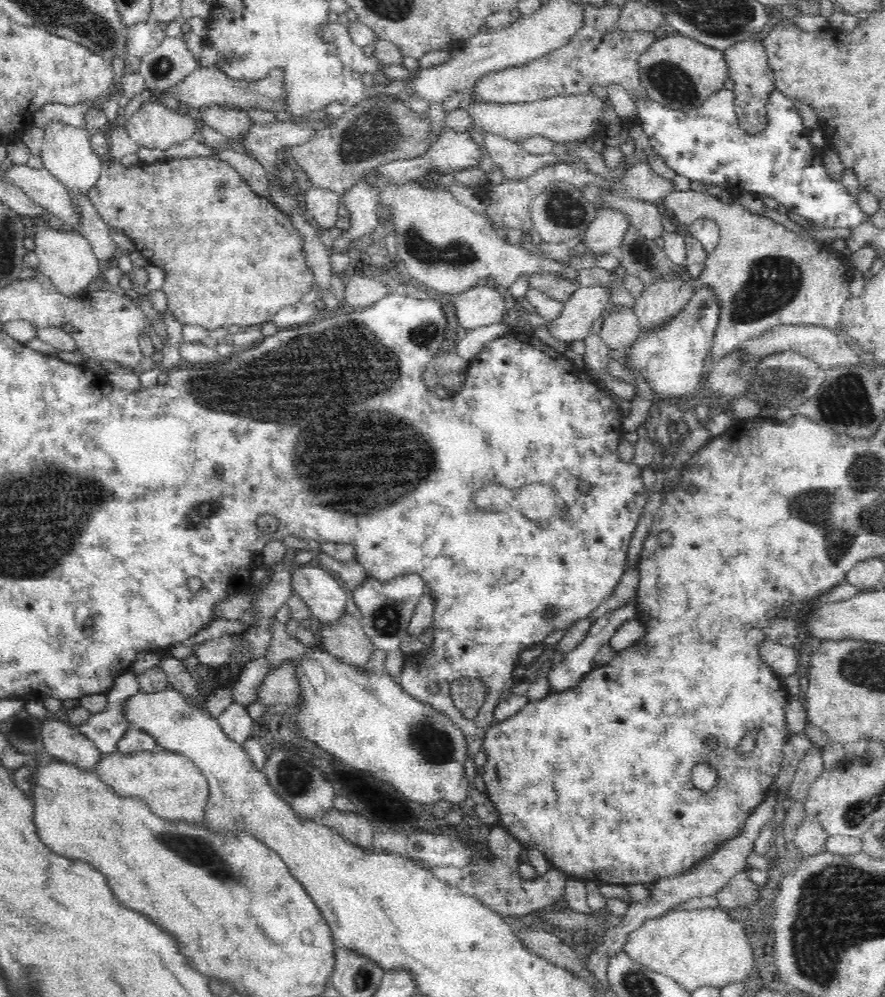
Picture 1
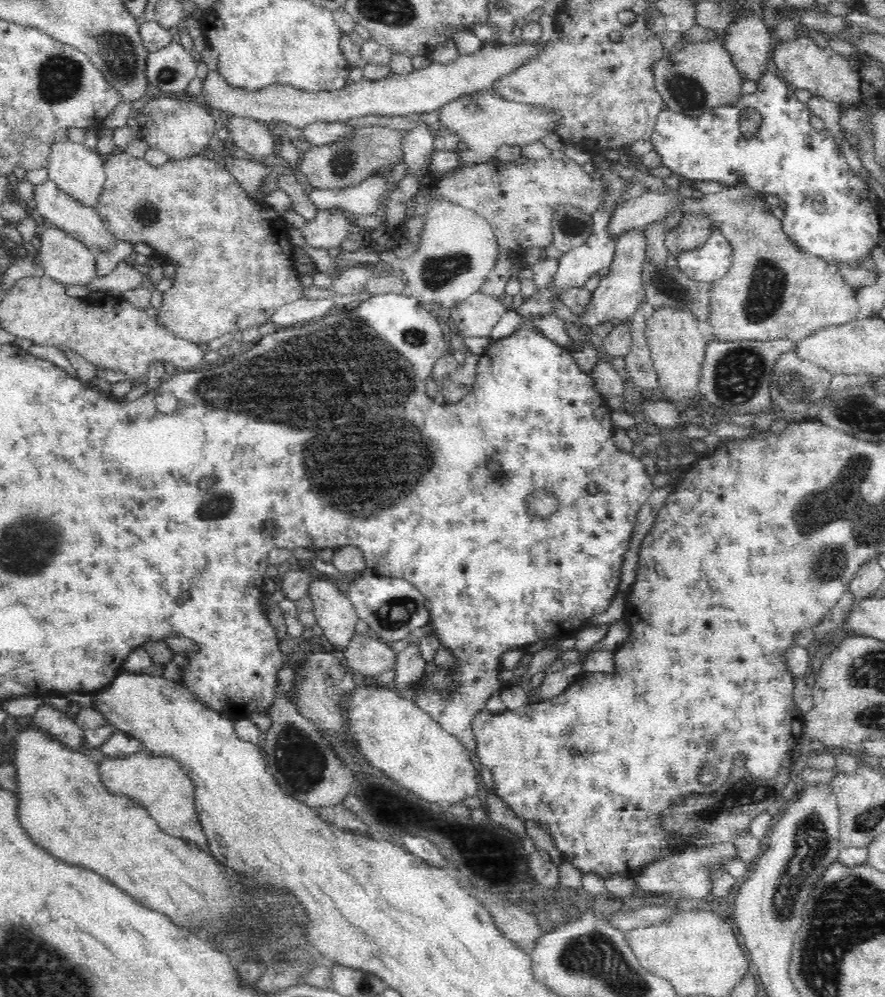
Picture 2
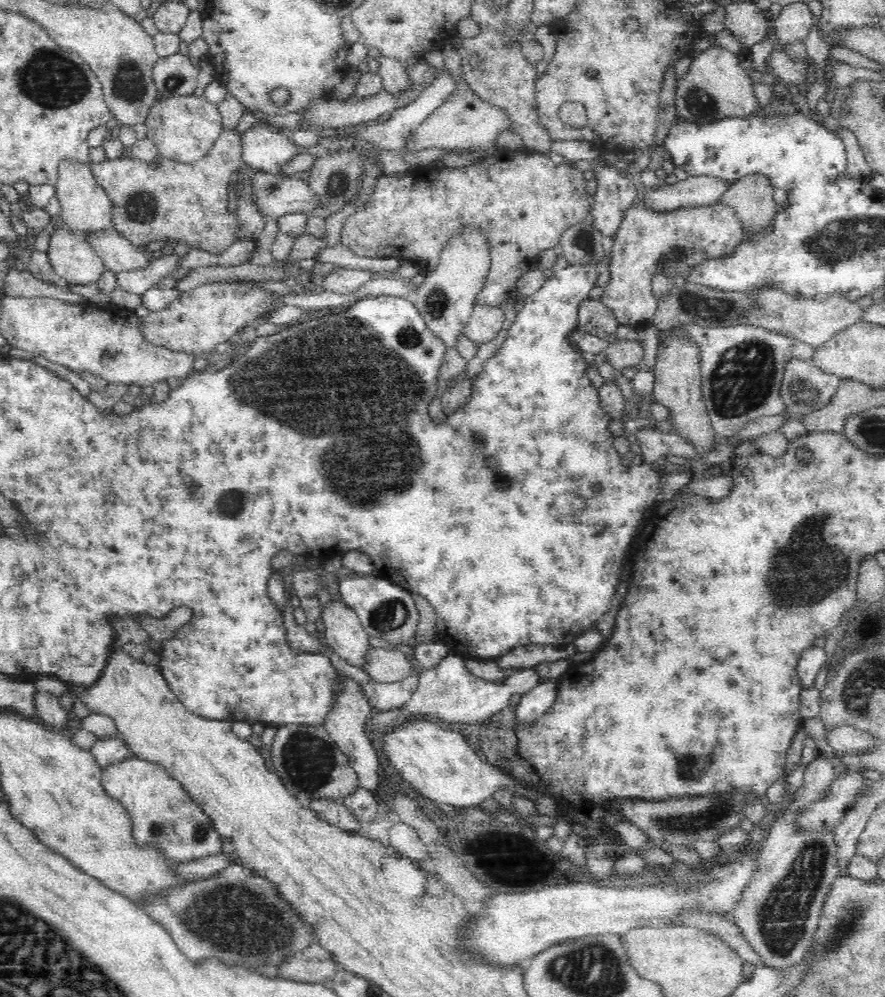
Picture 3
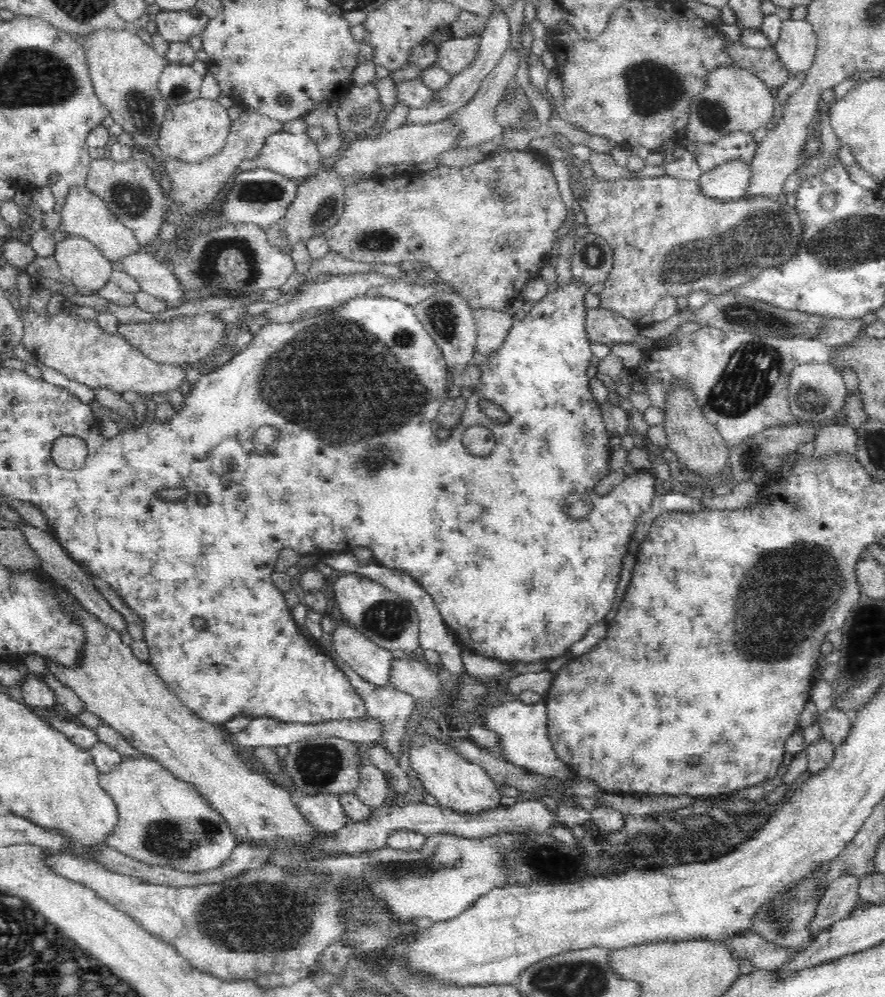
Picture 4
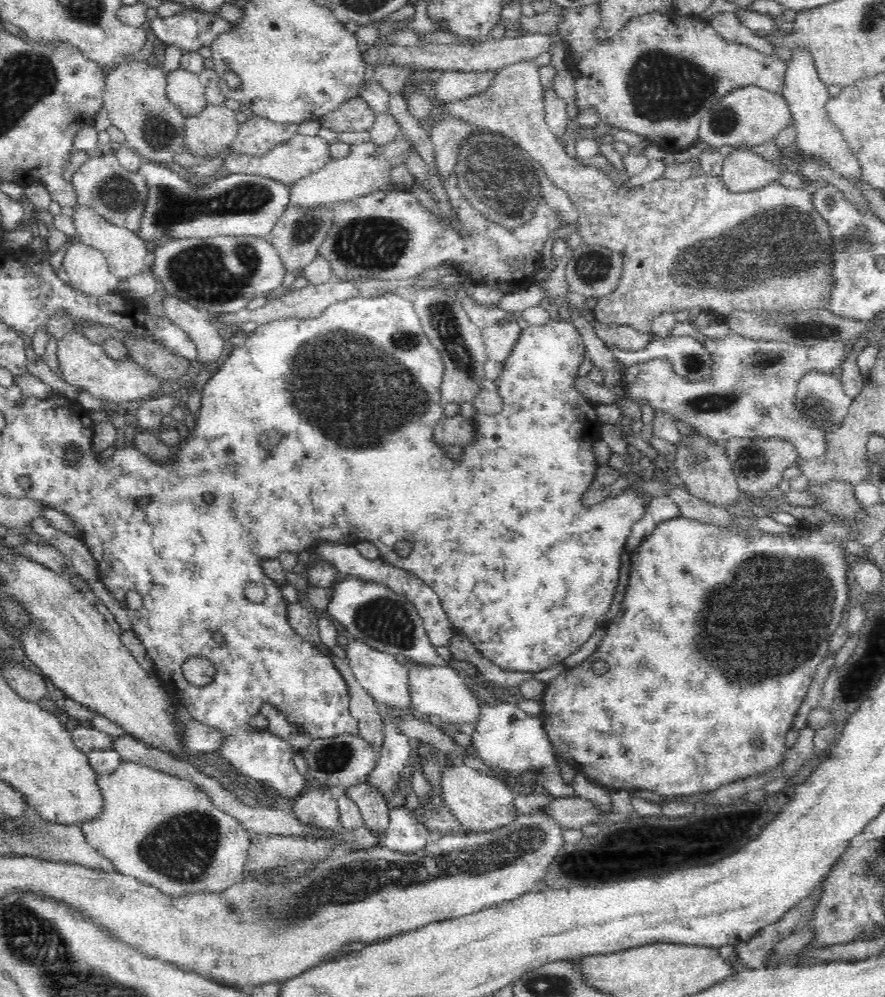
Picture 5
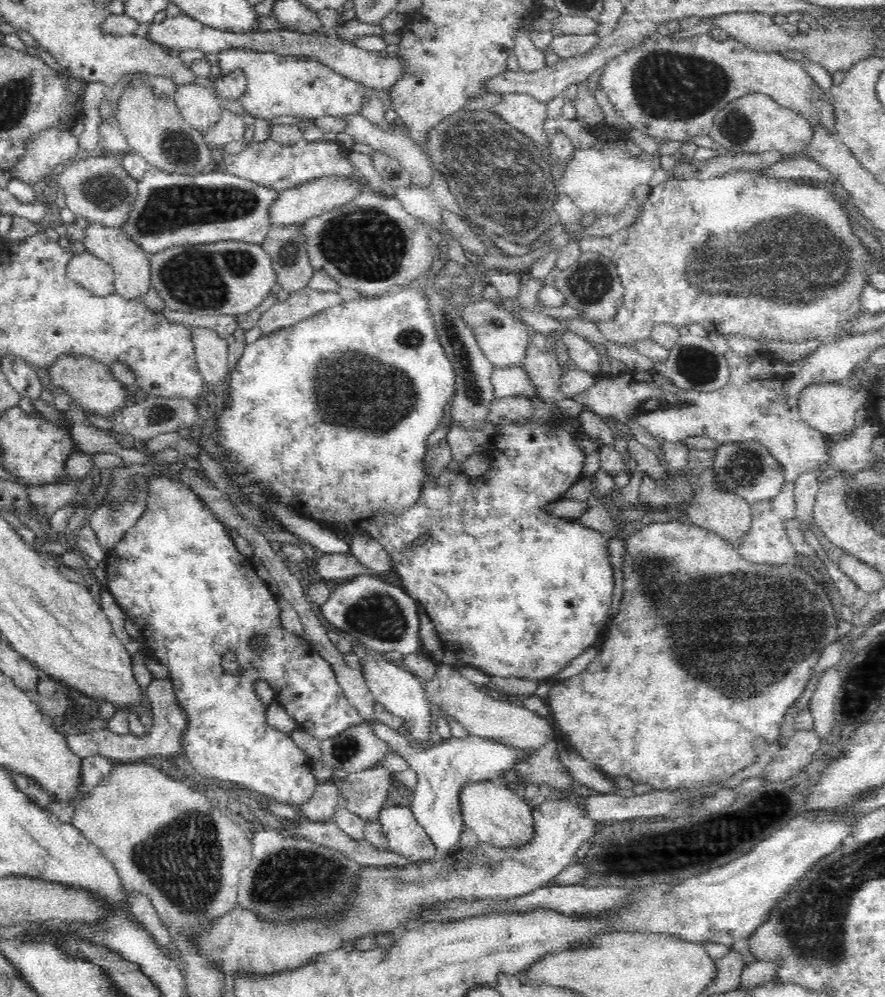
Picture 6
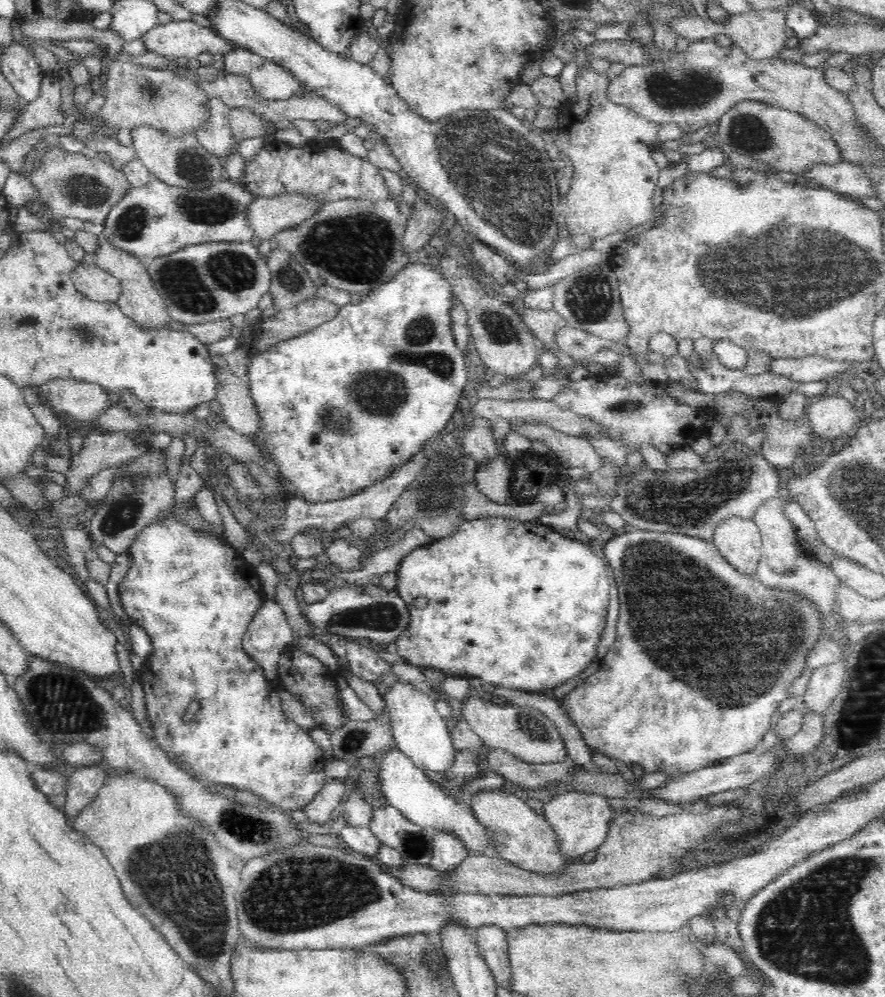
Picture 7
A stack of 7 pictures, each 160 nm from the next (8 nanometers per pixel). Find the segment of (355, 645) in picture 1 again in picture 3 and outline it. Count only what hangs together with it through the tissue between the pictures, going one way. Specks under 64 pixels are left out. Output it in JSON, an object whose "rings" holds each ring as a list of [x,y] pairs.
{"rings":[[[372,647],[367,654],[365,671],[376,682],[396,682],[409,677],[418,668],[414,660],[396,650],[376,649]]]}

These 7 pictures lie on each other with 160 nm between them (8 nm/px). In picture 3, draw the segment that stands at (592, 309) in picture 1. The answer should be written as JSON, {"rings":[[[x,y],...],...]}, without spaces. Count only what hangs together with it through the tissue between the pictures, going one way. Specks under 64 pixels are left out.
{"rings":[[[635,179],[638,196],[608,243],[608,270],[610,279],[605,286],[601,302],[614,311],[622,325],[640,330],[650,324],[658,303],[652,297],[656,275],[664,275],[676,283],[684,282],[696,264],[708,259],[727,259],[738,245],[754,236],[741,223],[736,211],[721,202],[711,205],[690,206],[674,210],[654,210],[645,204],[645,196],[654,191]]]}

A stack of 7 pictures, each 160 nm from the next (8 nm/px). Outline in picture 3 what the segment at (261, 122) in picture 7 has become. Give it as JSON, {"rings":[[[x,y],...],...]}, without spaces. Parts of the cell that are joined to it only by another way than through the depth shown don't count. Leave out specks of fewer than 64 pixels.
{"rings":[[[191,95],[159,98],[145,122],[147,138],[154,142],[163,159],[196,163],[212,150],[224,130],[221,118],[217,105],[203,97]]]}

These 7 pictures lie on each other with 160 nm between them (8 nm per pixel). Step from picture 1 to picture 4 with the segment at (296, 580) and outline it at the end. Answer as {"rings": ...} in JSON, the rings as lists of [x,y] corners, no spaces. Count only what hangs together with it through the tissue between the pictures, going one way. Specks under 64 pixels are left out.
{"rings":[[[339,626],[333,635],[339,658],[362,680],[374,686],[391,685],[392,653],[365,638],[354,626]]]}

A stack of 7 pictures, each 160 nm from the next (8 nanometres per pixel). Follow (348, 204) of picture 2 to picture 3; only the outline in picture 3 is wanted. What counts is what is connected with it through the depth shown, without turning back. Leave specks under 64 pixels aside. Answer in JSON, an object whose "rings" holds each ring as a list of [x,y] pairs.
{"rings":[[[255,171],[248,180],[250,202],[266,221],[268,218],[275,221],[285,214],[309,212],[318,206],[318,199],[304,178]]]}

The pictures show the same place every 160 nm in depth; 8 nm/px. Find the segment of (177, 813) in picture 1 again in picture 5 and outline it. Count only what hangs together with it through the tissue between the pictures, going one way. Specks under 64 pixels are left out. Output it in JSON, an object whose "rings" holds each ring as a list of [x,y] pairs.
{"rings":[[[122,761],[114,772],[97,775],[97,783],[104,803],[102,812],[77,824],[84,839],[114,865],[115,872],[132,876],[174,898],[199,892],[223,893],[230,885],[244,880],[251,835],[239,820],[217,807],[191,780]]]}

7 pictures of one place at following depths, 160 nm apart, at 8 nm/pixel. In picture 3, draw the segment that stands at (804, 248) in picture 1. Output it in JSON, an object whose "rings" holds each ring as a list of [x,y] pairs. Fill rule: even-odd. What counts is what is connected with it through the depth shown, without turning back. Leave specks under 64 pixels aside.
{"rings":[[[754,172],[732,183],[721,198],[721,203],[731,206],[745,228],[749,228],[752,240],[770,233],[773,221],[780,218],[774,189],[769,176]],[[760,290],[756,294],[748,295],[750,299],[756,301],[757,306],[761,308],[759,313],[754,313],[747,320],[748,325],[760,326],[772,332],[782,333],[796,340],[801,340],[816,349],[823,347],[824,344],[830,342],[839,332],[846,327],[852,326],[863,320],[863,310],[857,302],[849,302],[843,300],[841,296],[832,296],[826,302],[817,302],[817,300],[793,300],[788,294],[784,294],[782,290]]]}

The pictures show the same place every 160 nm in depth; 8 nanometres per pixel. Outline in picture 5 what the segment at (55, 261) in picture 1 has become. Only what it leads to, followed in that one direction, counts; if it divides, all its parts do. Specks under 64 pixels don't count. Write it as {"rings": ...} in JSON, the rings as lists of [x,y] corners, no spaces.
{"rings":[[[77,241],[67,243],[62,261],[72,286],[88,296],[105,296],[119,289],[117,278],[110,272],[103,252]]]}

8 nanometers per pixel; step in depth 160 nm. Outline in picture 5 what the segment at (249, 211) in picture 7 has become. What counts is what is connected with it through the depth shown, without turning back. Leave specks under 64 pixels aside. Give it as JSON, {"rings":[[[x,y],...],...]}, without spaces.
{"rings":[[[404,135],[383,150],[378,150],[371,141],[354,144],[346,158],[333,159],[326,167],[302,177],[289,187],[289,205],[302,208],[326,206],[354,200],[378,189],[388,189],[392,185],[390,168],[404,164],[408,150],[409,142]]]}

